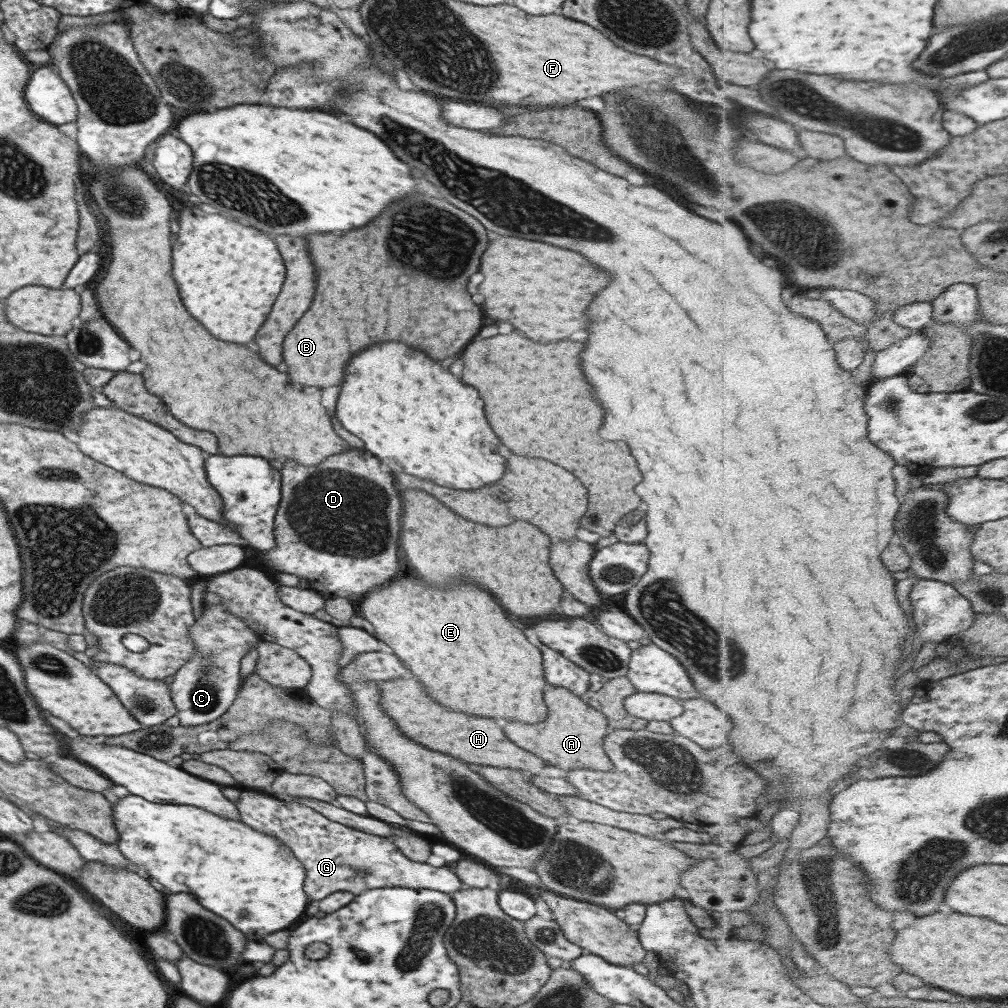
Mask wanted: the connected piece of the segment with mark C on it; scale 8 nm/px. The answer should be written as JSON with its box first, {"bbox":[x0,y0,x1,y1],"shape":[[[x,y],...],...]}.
{"bbox":[169,602,260,727],"shape":[[[222,602],[203,606],[202,614],[189,630],[189,636],[191,636],[195,653],[180,667],[169,689],[171,700],[178,710],[176,715],[180,719],[180,725],[193,727],[215,721],[228,711],[240,691],[240,660],[255,648],[260,640],[259,636],[254,634],[241,618],[232,614],[229,607]]]}

